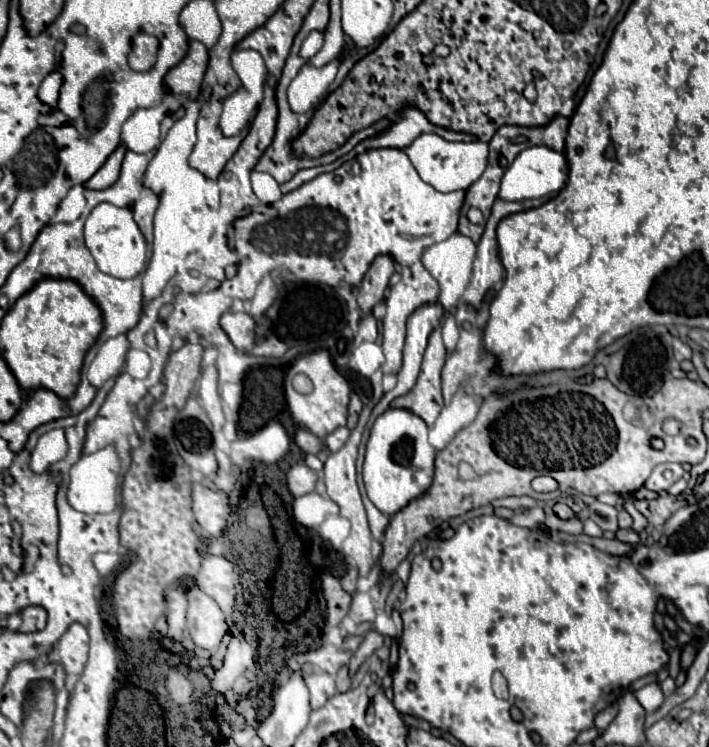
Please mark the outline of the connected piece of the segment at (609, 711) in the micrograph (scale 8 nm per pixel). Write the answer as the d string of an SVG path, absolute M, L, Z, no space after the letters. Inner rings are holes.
M616 703L609 705L596 715L594 719L594 726L599 730L605 730L614 720L617 713L618 705Z

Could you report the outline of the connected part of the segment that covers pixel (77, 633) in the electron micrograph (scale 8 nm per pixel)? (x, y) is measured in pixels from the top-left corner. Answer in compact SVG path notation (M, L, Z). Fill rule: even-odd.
M72 623L72 627L60 637L58 649L66 673L80 675L88 659L88 631L84 631L84 625Z

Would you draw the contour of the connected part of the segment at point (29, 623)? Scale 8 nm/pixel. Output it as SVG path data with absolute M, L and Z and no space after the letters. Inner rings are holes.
M30 605L22 611L22 625L18 631L38 631L38 629L44 629L46 627L46 617L48 613L44 611L44 607L38 607L38 605Z

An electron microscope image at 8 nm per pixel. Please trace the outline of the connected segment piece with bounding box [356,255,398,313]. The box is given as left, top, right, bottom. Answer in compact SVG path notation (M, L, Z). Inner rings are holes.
M378 255L374 259L374 263L370 265L368 273L364 275L360 287L356 289L356 299L358 305L362 309L362 313L370 313L372 307L384 299L384 291L390 283L390 277L396 271L396 261L392 259L392 255Z

